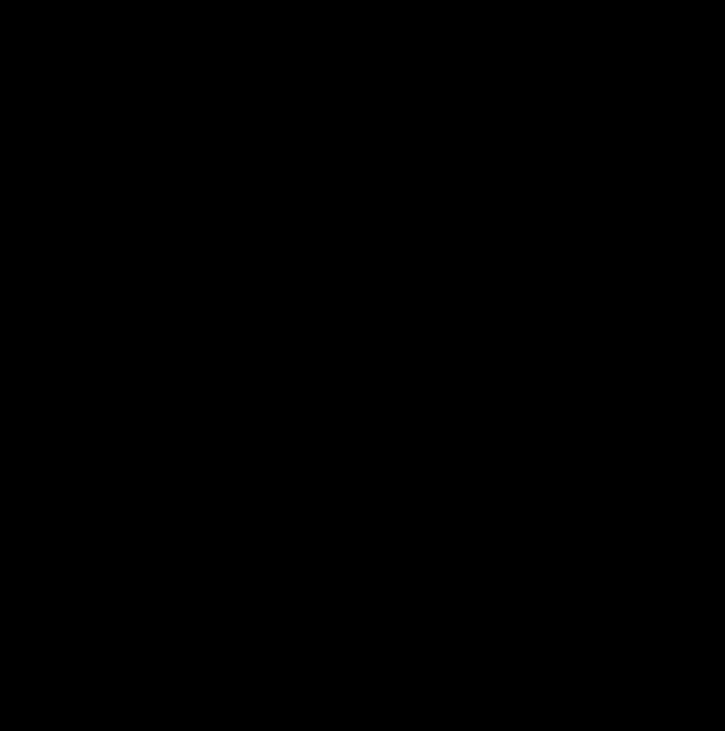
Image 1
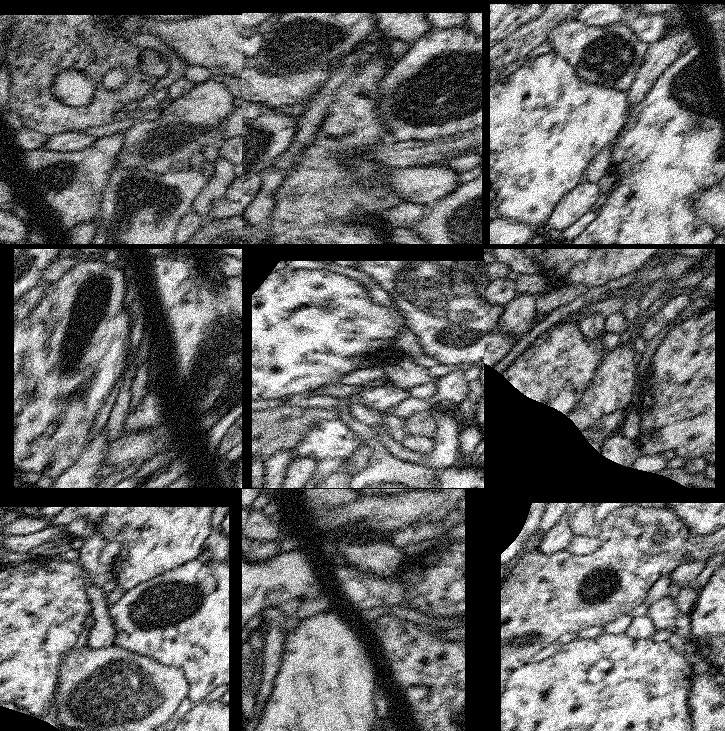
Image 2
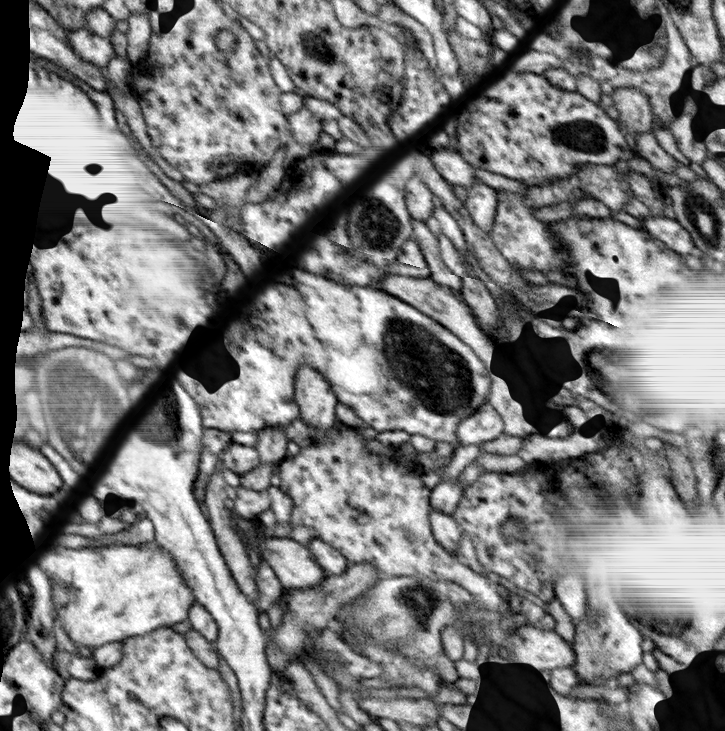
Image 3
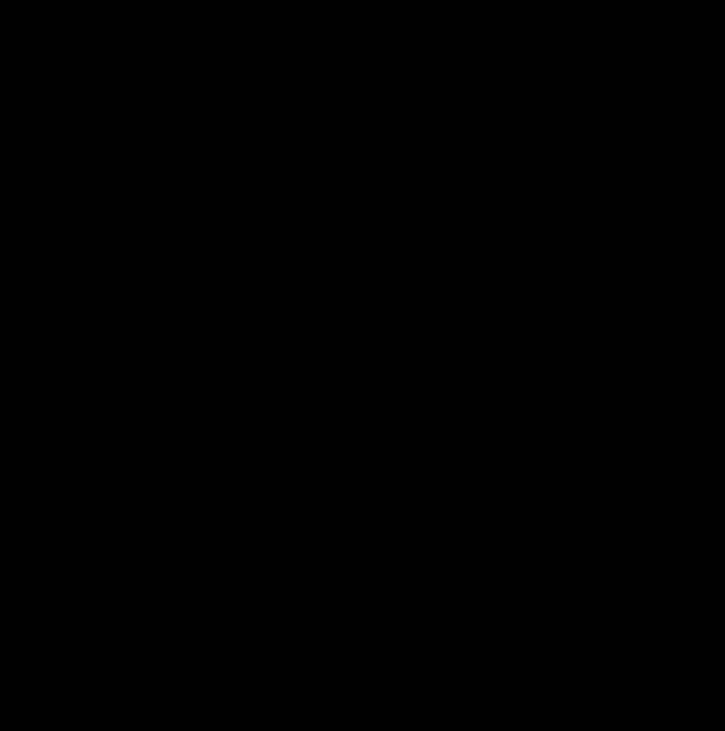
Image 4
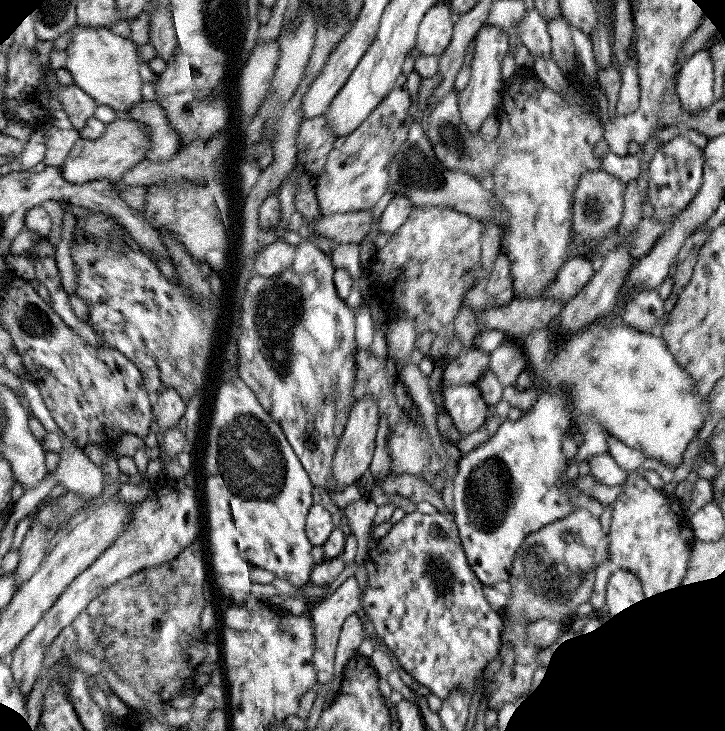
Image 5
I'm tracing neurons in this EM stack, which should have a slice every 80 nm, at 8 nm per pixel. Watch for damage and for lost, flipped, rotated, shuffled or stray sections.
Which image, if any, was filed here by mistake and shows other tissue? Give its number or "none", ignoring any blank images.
none

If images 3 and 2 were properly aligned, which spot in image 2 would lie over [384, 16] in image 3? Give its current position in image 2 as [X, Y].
[345, 480]

